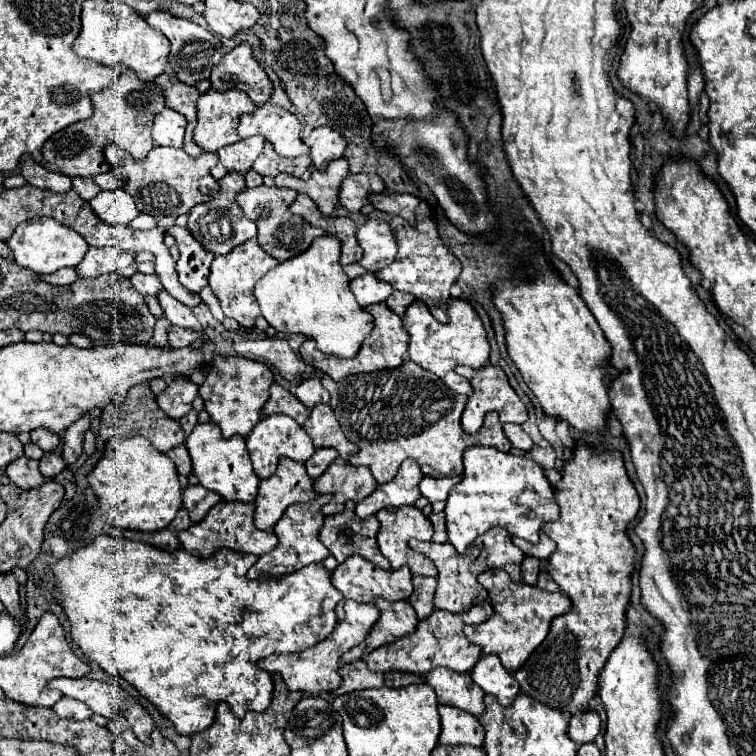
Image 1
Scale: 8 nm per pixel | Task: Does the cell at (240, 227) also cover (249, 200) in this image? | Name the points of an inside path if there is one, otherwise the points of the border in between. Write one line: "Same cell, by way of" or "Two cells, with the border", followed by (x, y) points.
Two cells, with the border (236, 197), (237, 204), (240, 208), (240, 213), (243, 213), (244, 217), (247, 217), (249, 220), (252, 220), (257, 225), (256, 237)

